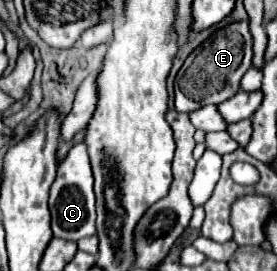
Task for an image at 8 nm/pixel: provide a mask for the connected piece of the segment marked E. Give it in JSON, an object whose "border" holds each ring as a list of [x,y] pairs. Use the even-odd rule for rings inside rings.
{"border":[[[235,22],[235,24],[229,24],[227,28],[223,28],[221,32],[217,30],[209,40],[203,42],[203,46],[199,46],[187,58],[187,68],[181,68],[177,72],[177,76],[175,76],[175,110],[189,114],[193,110],[199,110],[199,106],[219,104],[219,102],[235,96],[239,92],[241,76],[251,66],[251,58],[253,58],[253,36],[249,32],[249,24],[247,22]]]}

